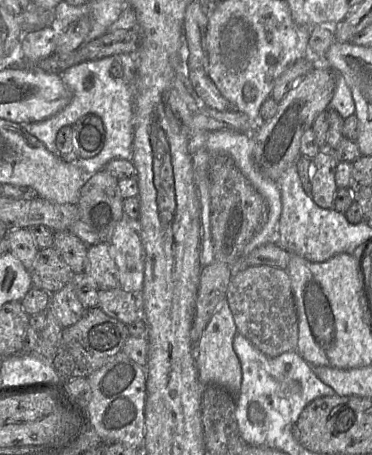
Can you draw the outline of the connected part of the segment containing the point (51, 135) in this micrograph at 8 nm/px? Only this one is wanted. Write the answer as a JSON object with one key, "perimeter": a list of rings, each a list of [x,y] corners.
{"perimeter":[[[115,56],[87,61],[68,68],[61,73],[62,79],[72,92],[70,103],[54,116],[40,122],[24,123],[21,126],[36,137],[54,155],[58,155],[56,137],[64,126],[72,126],[81,117],[95,114],[102,119],[105,128],[105,143],[99,154],[92,158],[78,158],[76,165],[86,175],[92,175],[104,168],[114,159],[132,159],[133,126],[134,126],[134,88],[123,78],[111,74],[110,66]]]}

